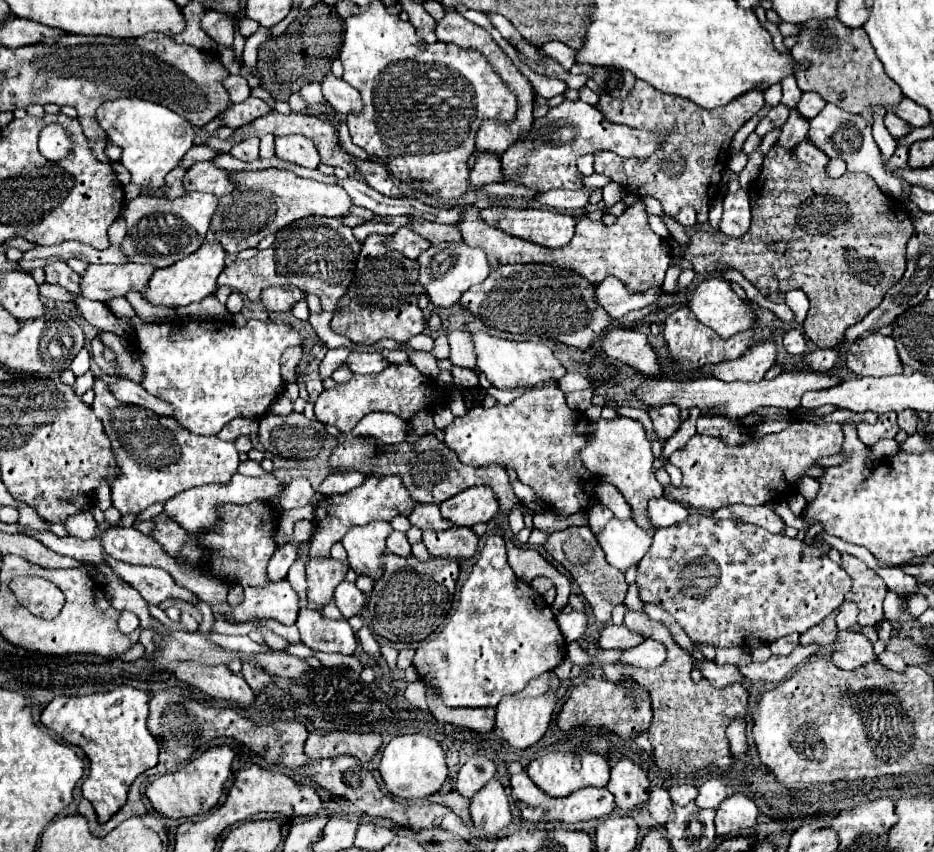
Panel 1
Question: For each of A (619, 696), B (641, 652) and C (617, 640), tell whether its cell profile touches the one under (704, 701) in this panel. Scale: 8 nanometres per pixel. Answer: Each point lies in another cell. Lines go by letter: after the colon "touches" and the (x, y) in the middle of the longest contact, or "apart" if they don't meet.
A: touches (641, 686)
B: touches (650, 668)
C: touches (634, 630)

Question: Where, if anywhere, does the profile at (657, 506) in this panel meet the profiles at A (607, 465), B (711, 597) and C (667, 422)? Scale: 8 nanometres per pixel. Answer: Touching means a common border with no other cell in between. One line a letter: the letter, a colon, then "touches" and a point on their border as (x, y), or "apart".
A: touches (647, 510)
B: touches (674, 523)
C: apart

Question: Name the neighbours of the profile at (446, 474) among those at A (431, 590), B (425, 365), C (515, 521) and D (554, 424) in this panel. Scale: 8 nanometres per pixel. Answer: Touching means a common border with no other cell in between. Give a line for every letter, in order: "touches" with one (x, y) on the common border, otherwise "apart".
A: apart
B: apart
C: touches (511, 507)
D: touches (467, 463)

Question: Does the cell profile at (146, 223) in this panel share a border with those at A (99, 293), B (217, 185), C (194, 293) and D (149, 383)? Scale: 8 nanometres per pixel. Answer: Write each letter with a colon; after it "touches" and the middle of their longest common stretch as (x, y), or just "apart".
A: touches (144, 263)
B: touches (204, 191)
C: touches (182, 258)
D: apart

